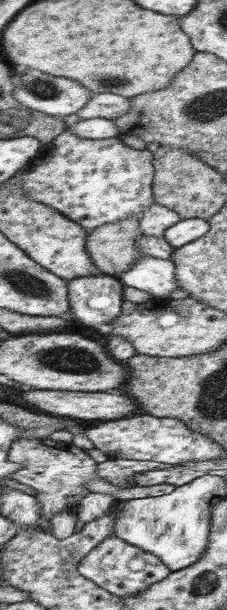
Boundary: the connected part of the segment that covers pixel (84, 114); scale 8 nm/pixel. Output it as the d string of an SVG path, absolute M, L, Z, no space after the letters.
M95 94L87 100L83 108L76 110L76 115L81 119L105 118L113 120L123 116L131 109L131 100L115 96L115 94Z

